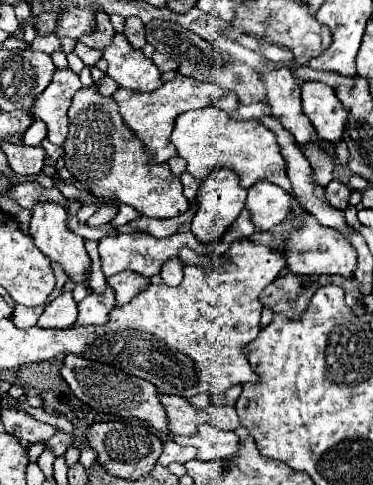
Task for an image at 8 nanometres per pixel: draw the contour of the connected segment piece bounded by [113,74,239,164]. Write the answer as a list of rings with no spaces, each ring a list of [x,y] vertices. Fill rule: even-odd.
[[[177,74],[173,80],[163,82],[163,86],[155,92],[137,92],[137,90],[119,88],[113,94],[113,98],[119,104],[125,124],[135,132],[135,136],[139,136],[139,140],[147,146],[147,150],[151,150],[151,154],[153,154],[151,164],[163,164],[169,158],[177,156],[177,150],[171,144],[169,136],[173,132],[173,122],[179,114],[193,110],[193,108],[205,108],[205,106],[219,106],[225,112],[233,112],[239,106],[239,100],[233,92],[227,92],[217,84],[199,82],[195,78],[187,78],[181,74]]]

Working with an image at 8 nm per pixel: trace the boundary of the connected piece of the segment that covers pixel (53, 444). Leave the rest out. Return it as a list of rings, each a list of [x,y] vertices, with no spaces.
[[[57,432],[57,434],[51,436],[45,444],[47,444],[47,448],[51,448],[51,452],[53,452],[55,456],[61,456],[61,454],[65,452],[65,448],[67,448],[69,444],[73,444],[73,442],[75,442],[75,436],[73,436],[73,434]]]

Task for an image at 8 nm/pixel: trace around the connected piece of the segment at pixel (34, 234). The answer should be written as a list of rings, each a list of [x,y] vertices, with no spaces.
[[[37,202],[31,210],[31,220],[29,220],[29,230],[31,230],[31,238],[35,242],[35,246],[39,246],[39,250],[51,258],[55,264],[59,264],[67,276],[75,282],[81,282],[85,276],[85,270],[91,266],[91,258],[85,250],[83,238],[73,234],[67,228],[67,212],[63,206],[55,204],[55,202]]]

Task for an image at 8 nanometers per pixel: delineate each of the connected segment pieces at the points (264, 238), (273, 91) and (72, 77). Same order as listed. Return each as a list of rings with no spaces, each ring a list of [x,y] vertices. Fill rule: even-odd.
[[[309,216],[297,230],[279,230],[279,226],[273,226],[269,232],[255,232],[253,238],[263,244],[277,244],[285,240],[283,246],[287,250],[289,270],[295,274],[311,276],[313,270],[313,274],[339,274],[343,278],[351,278],[357,268],[357,252],[351,242],[347,242],[347,238],[343,238],[335,228],[319,224],[315,216]]]
[[[287,68],[269,70],[261,76],[263,84],[267,86],[269,104],[273,116],[283,124],[285,130],[293,134],[297,142],[305,142],[313,136],[315,128],[311,126],[309,118],[303,114],[301,108],[301,86],[295,82]]]
[[[55,68],[51,84],[39,94],[39,98],[35,98],[31,116],[47,124],[47,140],[55,146],[63,146],[67,138],[67,110],[71,106],[73,94],[79,88],[79,76],[71,68]]]

